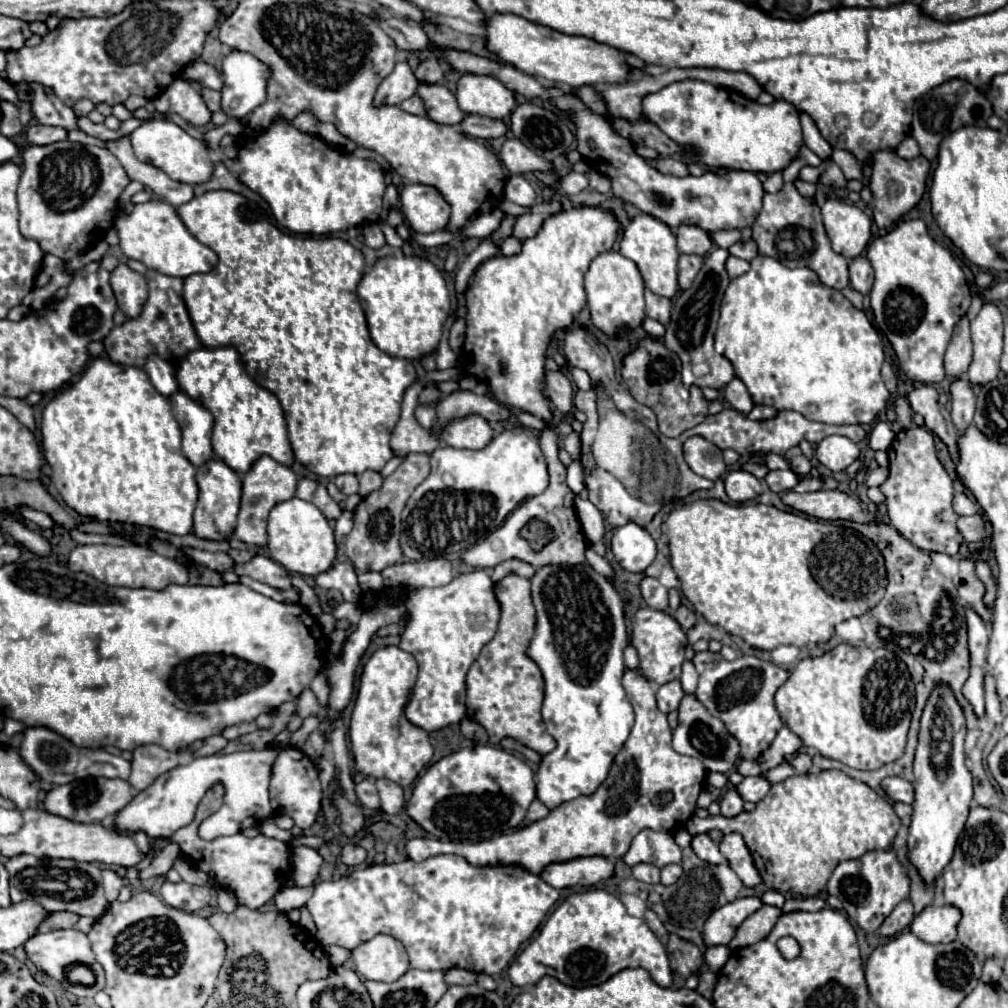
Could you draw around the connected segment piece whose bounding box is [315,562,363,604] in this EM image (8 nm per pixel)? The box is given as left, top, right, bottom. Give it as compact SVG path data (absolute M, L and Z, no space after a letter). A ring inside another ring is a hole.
M335 562L327 572L319 574L315 578L317 586L321 588L337 588L341 590L343 598L347 602L359 602L359 596L361 596L361 588L357 584L357 572L353 568L351 562Z

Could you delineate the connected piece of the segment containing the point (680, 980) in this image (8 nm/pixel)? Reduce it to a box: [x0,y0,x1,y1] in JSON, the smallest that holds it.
[667,934,703,988]

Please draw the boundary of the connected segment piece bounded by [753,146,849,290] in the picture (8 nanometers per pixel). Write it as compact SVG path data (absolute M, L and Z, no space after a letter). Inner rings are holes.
M803 146L801 156L797 160L791 162L791 166L787 170L783 170L783 178L785 178L785 186L771 194L765 192L763 194L763 208L757 214L757 220L753 222L753 240L759 246L759 254L765 256L773 256L777 260L781 260L783 264L787 264L789 268L811 268L819 274L821 282L835 288L835 290L843 290L849 286L849 272L847 272L847 258L833 252L831 242L825 234L823 222L821 222L821 214L819 214L819 206L815 204L815 200L805 198L797 192L797 188L793 186L793 180L799 176L801 170L801 160L815 160L813 152Z

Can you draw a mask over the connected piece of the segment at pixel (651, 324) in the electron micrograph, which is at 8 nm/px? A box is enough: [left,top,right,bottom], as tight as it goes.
[643,318,666,340]

